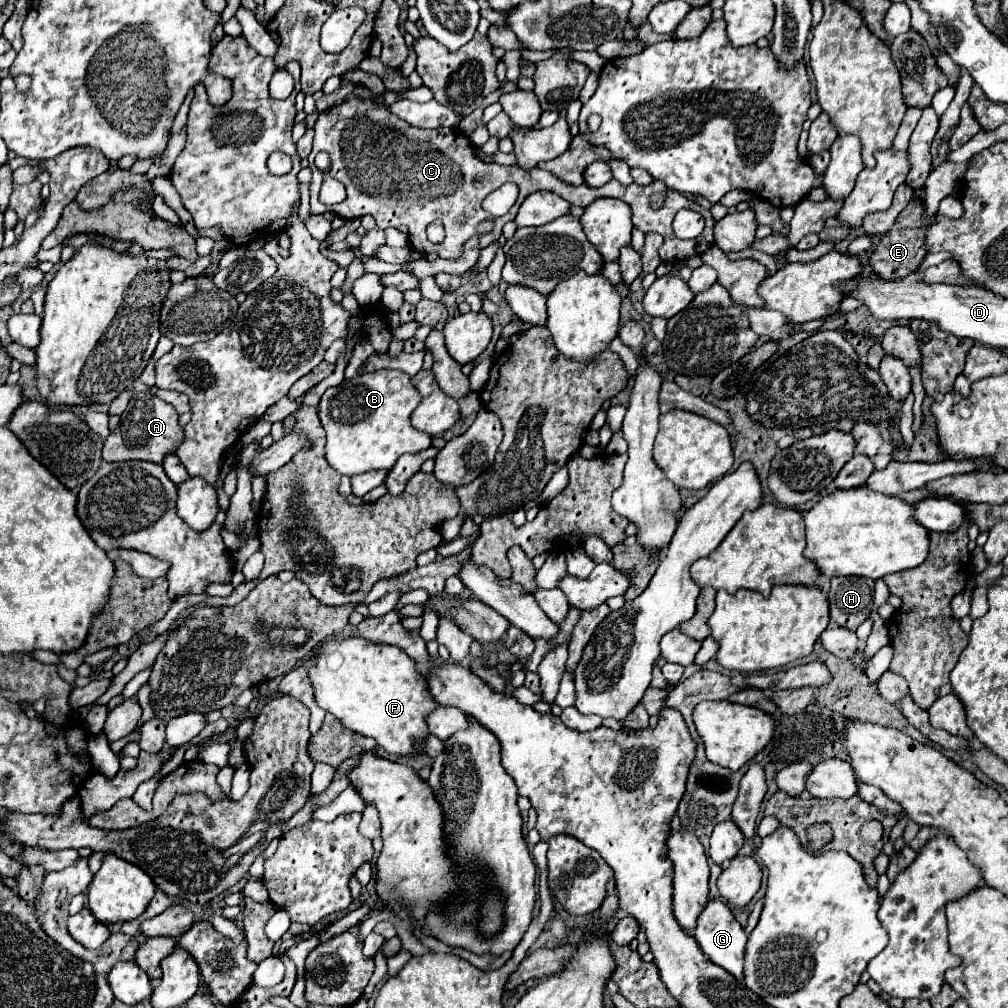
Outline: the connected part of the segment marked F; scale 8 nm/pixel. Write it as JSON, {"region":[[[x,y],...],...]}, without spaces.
{"region":[[[334,637],[312,651],[310,659],[314,663],[308,669],[308,679],[318,707],[332,713],[346,729],[376,739],[392,755],[416,753],[414,739],[422,741],[428,731],[438,739],[448,739],[448,735],[468,727],[466,715],[456,707],[436,705],[432,701],[424,675],[416,671],[416,661],[408,659],[394,645],[374,643],[362,637]]]}

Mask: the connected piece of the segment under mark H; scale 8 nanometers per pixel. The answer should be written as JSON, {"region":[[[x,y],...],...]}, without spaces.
{"region":[[[834,577],[830,581],[830,591],[828,591],[830,617],[840,627],[856,631],[858,625],[870,617],[872,593],[874,593],[872,579]]]}

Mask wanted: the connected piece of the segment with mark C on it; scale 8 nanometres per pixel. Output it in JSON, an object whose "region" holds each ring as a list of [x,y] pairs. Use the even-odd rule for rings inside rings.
{"region":[[[350,93],[340,103],[334,103],[330,109],[326,109],[322,115],[318,115],[318,121],[314,125],[314,131],[316,131],[314,149],[308,157],[310,169],[312,169],[312,183],[310,183],[310,209],[312,209],[312,213],[330,211],[342,219],[372,215],[376,219],[378,229],[406,225],[410,231],[410,245],[412,245],[412,249],[418,247],[416,249],[418,253],[438,253],[442,259],[458,259],[462,255],[464,243],[468,239],[472,239],[480,221],[492,219],[496,225],[494,233],[480,237],[482,239],[480,249],[484,249],[490,243],[500,239],[504,223],[514,221],[518,207],[522,205],[522,201],[530,193],[546,189],[546,191],[552,191],[552,193],[564,197],[572,205],[580,205],[580,207],[588,207],[592,201],[596,201],[600,197],[622,199],[624,203],[628,203],[632,207],[632,221],[634,221],[636,229],[640,229],[642,233],[660,233],[664,237],[664,243],[658,249],[664,263],[680,263],[680,261],[690,259],[694,255],[702,255],[714,243],[714,235],[712,235],[714,219],[710,219],[712,217],[710,211],[688,201],[684,195],[670,191],[670,193],[666,193],[666,203],[660,211],[654,211],[650,207],[650,195],[666,191],[666,185],[660,181],[654,181],[646,187],[636,185],[636,183],[624,187],[622,183],[612,179],[612,183],[608,183],[600,189],[592,189],[588,185],[580,185],[580,187],[568,185],[568,183],[560,181],[554,173],[538,169],[538,167],[526,171],[516,165],[504,167],[498,163],[484,163],[482,159],[478,159],[472,141],[458,127],[454,127],[454,129],[412,127],[406,121],[402,121],[400,117],[396,117],[388,107],[374,103],[376,97],[378,95],[372,95],[372,99],[364,99],[360,95]],[[320,151],[330,153],[330,159],[332,159],[330,175],[334,179],[338,179],[340,183],[344,183],[344,187],[346,187],[348,197],[340,205],[328,207],[318,201],[318,193],[322,187],[322,173],[316,169],[314,157]],[[508,181],[518,185],[518,189],[520,189],[518,201],[504,217],[490,217],[482,209],[482,201],[486,195],[490,195],[492,191],[496,191],[498,187],[502,187]],[[680,209],[692,209],[706,219],[706,227],[704,227],[702,235],[698,235],[696,239],[690,239],[690,241],[682,241],[674,235],[672,219],[674,219],[676,211],[680,211]],[[434,219],[442,219],[444,229],[446,229],[446,239],[440,245],[432,245],[426,237],[426,227]]]}

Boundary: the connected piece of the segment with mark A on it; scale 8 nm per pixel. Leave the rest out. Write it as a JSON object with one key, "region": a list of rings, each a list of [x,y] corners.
{"region":[[[136,395],[126,411],[122,413],[122,423],[116,431],[106,437],[104,443],[104,461],[152,461],[162,465],[162,461],[176,453],[180,443],[184,441],[184,431],[178,423],[178,413],[172,405],[160,401],[156,395]]]}

